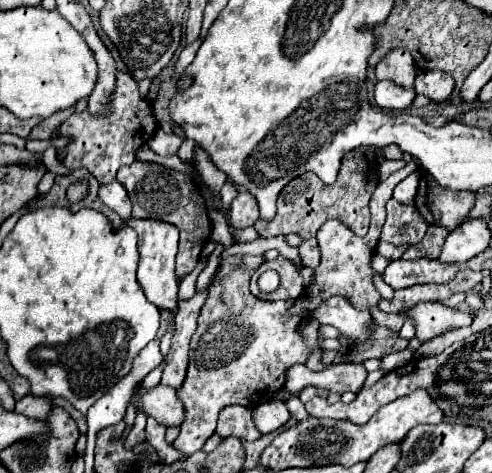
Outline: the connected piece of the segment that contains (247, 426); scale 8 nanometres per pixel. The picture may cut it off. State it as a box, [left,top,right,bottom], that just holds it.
[216,404,262,442]

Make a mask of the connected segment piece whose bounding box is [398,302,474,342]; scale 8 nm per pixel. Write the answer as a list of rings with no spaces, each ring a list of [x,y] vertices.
[[[420,302],[412,308],[404,308],[398,312],[404,320],[412,320],[416,328],[416,336],[420,342],[428,342],[430,338],[436,338],[452,328],[458,326],[470,326],[472,324],[472,314],[444,306],[442,302]]]

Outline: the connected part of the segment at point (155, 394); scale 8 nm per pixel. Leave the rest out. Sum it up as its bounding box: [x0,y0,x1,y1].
[134,384,184,428]

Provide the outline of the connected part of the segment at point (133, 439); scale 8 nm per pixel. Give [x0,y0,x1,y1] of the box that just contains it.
[124,408,147,451]

